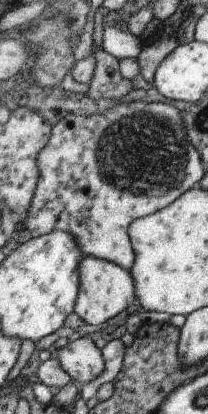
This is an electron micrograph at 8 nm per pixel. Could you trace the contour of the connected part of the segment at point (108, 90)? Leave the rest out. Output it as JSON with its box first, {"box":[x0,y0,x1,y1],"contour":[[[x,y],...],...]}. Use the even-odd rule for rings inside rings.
{"box":[88,21,134,100],"contour":[[[97,21],[93,40],[98,65],[96,65],[96,75],[90,84],[88,94],[97,100],[122,100],[128,93],[134,91],[134,83],[132,83],[132,79],[122,75],[120,59],[104,49],[104,45],[106,45],[104,37],[106,37],[105,24],[102,21]]]}

